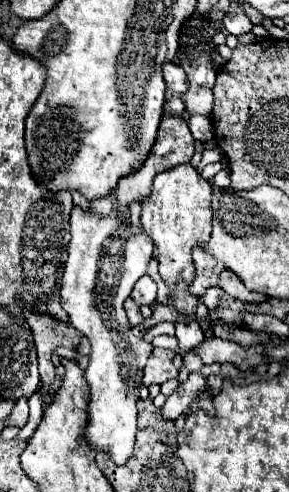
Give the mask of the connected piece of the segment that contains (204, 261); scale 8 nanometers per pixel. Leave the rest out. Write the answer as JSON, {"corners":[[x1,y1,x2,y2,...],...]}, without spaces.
{"corners":[[194,247,194,265,196,265,196,277,188,287,188,291,194,297,202,297,206,289,216,287,220,283,220,271,224,269,224,265,220,261,214,261,200,247]]}

